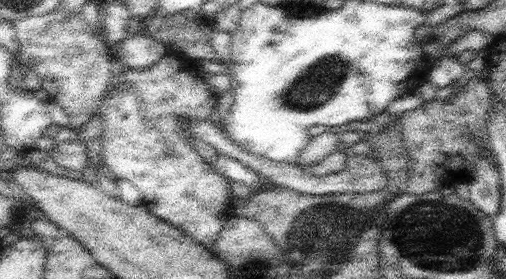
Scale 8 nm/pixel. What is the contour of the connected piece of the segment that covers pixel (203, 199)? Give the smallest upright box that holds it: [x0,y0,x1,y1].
[94,53,233,250]

